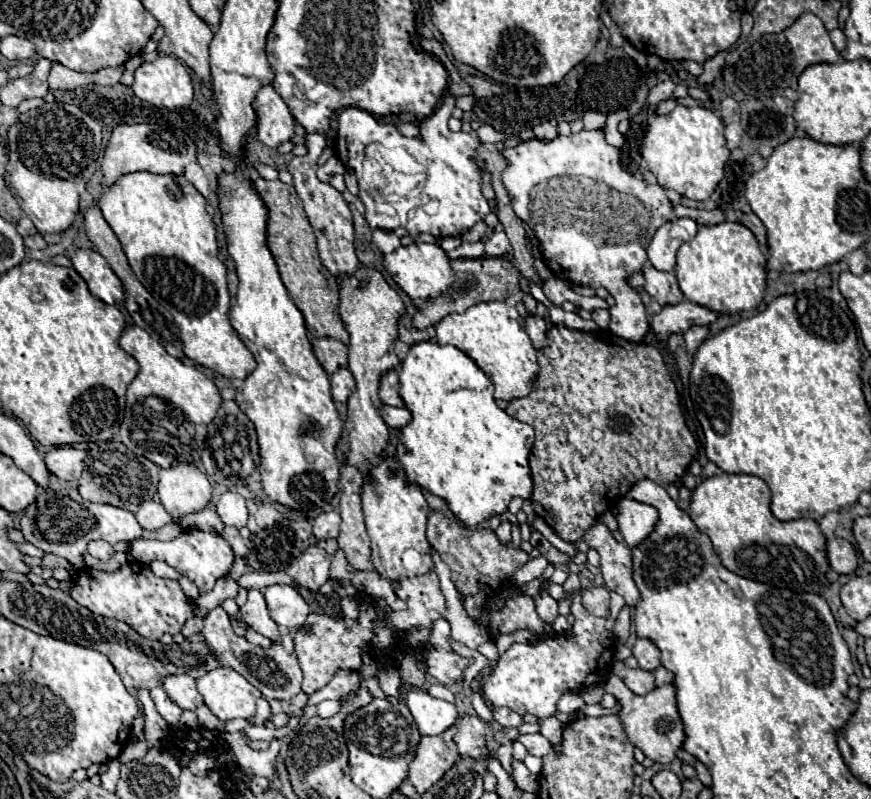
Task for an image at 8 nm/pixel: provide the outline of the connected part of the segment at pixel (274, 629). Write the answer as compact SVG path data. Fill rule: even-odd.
M258 589L248 591L248 601L240 607L244 621L258 633L262 633L268 639L278 639L278 625L272 621L266 609L264 595Z

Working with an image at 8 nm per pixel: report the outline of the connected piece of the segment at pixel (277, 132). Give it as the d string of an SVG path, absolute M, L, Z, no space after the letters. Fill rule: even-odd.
M264 85L256 93L252 107L256 111L254 137L260 143L274 149L294 135L294 117L272 85Z

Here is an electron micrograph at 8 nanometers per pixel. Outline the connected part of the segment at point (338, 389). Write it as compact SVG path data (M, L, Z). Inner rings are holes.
M340 367L336 373L330 375L330 383L332 383L332 397L336 403L346 403L348 395L354 391L354 377L350 373L350 369Z

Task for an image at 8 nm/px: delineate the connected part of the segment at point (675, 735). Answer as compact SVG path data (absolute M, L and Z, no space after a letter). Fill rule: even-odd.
M610 673L602 681L602 687L604 687L606 693L614 695L616 701L620 703L618 717L622 721L626 735L628 735L628 741L634 747L642 749L642 753L656 763L674 761L676 751L680 749L680 745L684 741L684 729L682 729L682 721L680 721L680 715L678 715L678 709L676 709L676 689L674 689L674 685L662 685L662 687L652 689L652 693L634 695L624 685L624 681L620 681L620 677Z

